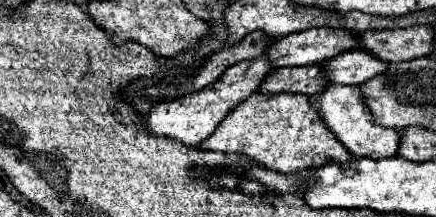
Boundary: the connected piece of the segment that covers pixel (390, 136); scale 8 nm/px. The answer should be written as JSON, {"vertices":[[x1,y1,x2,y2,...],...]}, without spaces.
{"vertices":[[331,84,321,96,311,96,313,106,319,110,323,122,331,132,337,134,337,138,345,144,345,148,355,154,357,158,389,158,397,156,399,144,401,144,401,132,395,128,383,128,373,122,371,110,367,108,365,100,361,100,361,88,359,86,341,86]]}

